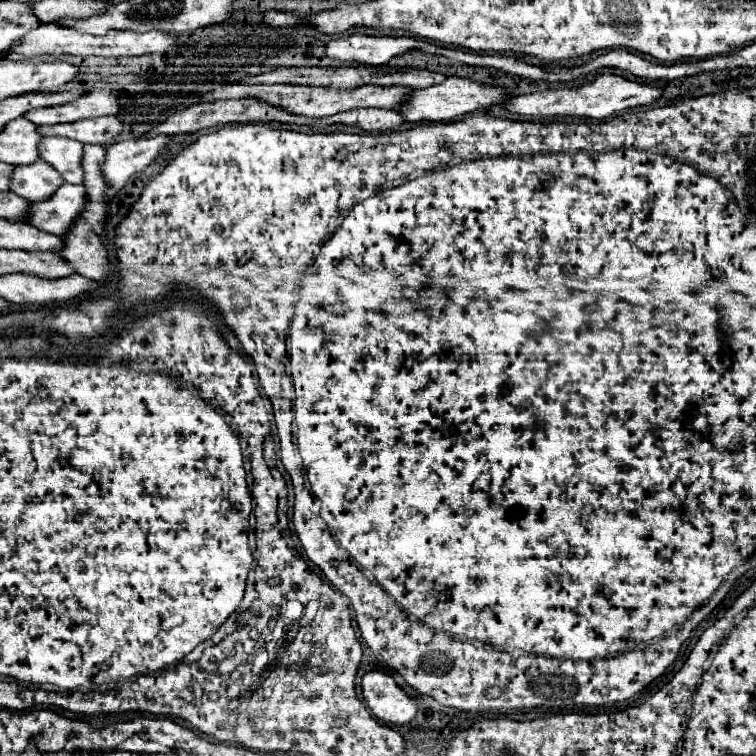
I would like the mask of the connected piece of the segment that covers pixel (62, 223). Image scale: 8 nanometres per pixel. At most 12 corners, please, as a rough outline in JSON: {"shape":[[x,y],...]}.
{"shape":[[84,186],[32,202],[32,226],[62,236],[84,208]]}

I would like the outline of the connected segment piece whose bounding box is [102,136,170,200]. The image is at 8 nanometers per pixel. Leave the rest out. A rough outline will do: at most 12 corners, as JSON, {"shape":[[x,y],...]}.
{"shape":[[170,136],[110,144],[102,162],[112,200],[132,174],[160,154]]}

